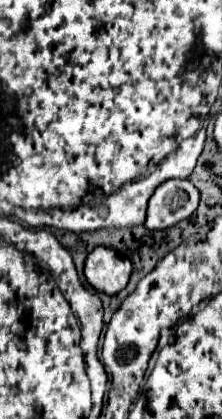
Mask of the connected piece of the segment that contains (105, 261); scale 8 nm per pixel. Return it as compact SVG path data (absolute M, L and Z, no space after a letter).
M96 247L84 265L84 275L88 283L106 295L120 293L130 279L130 261L108 247Z

